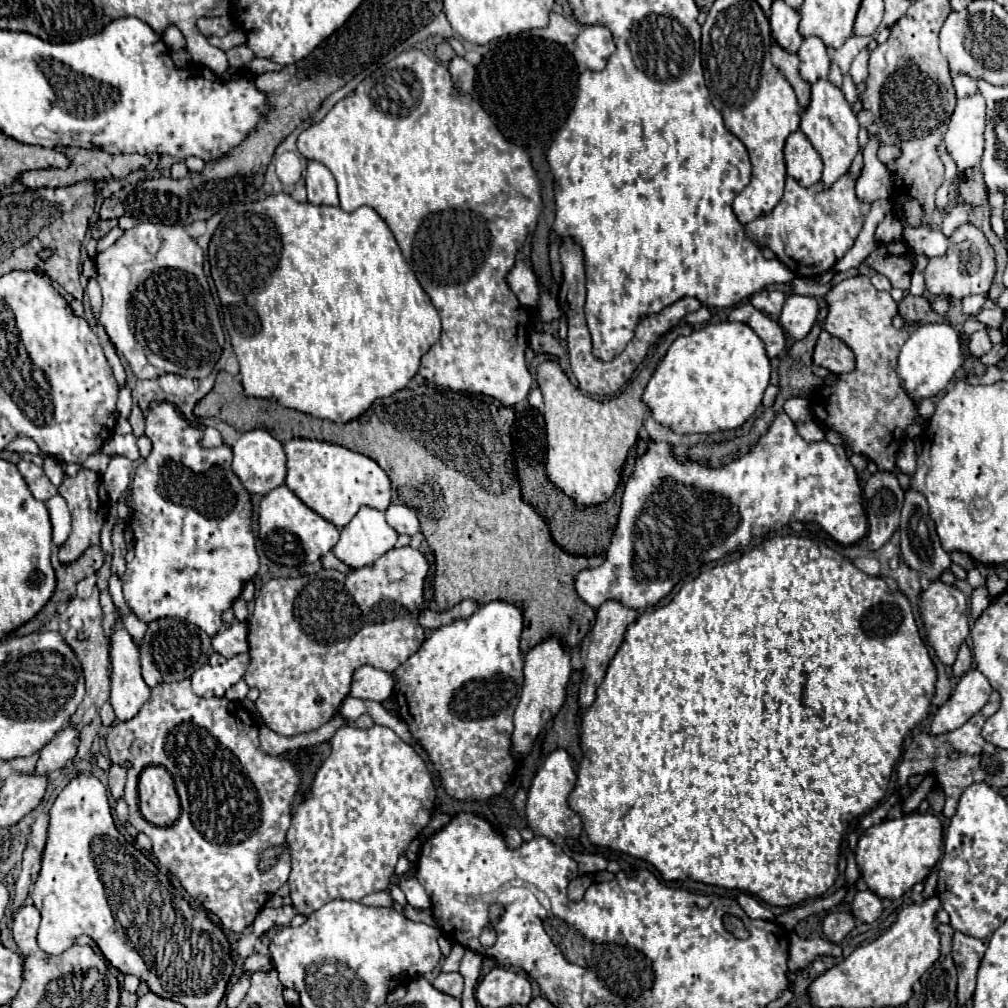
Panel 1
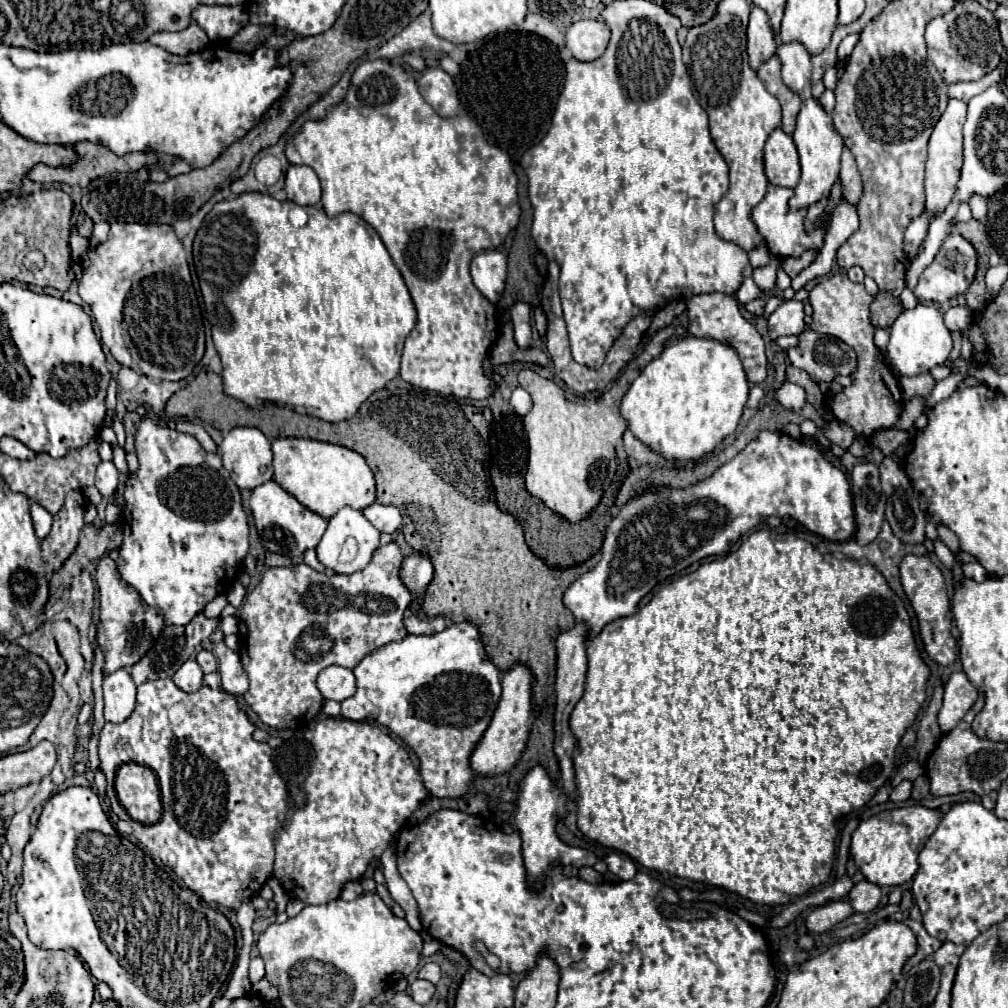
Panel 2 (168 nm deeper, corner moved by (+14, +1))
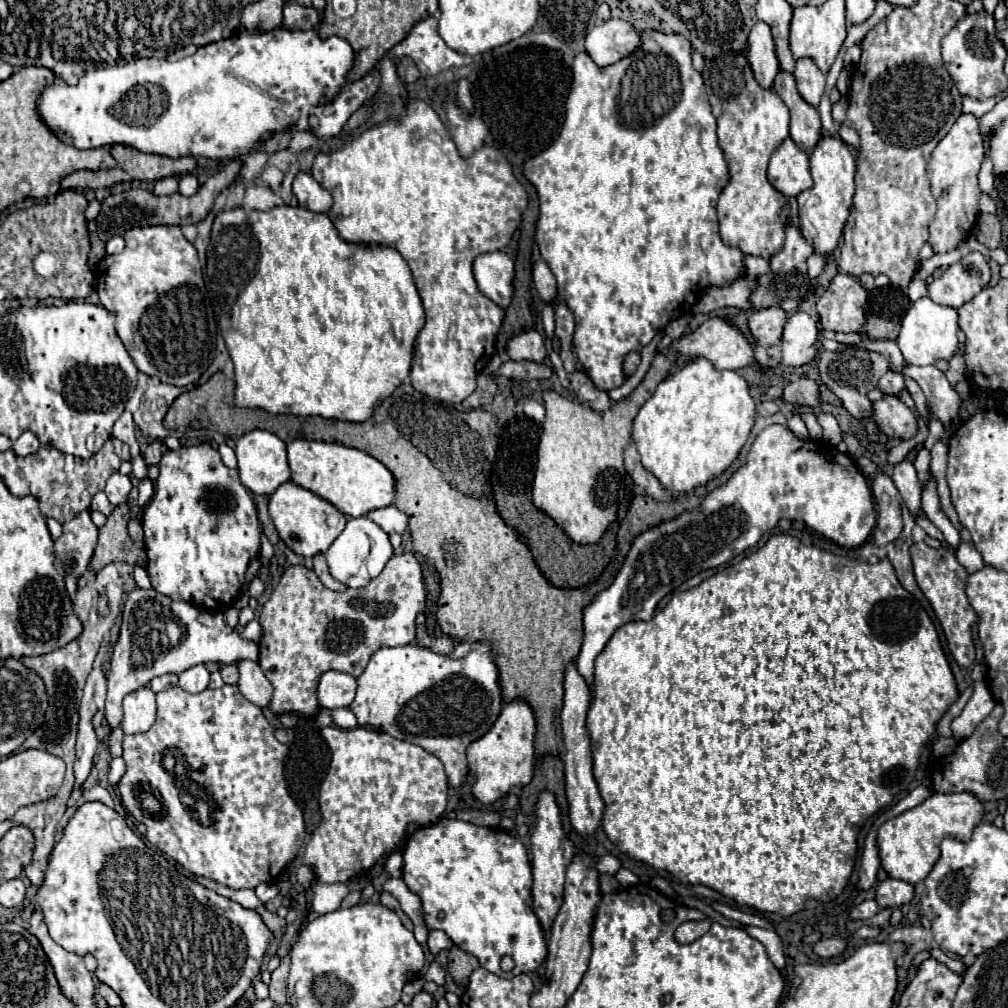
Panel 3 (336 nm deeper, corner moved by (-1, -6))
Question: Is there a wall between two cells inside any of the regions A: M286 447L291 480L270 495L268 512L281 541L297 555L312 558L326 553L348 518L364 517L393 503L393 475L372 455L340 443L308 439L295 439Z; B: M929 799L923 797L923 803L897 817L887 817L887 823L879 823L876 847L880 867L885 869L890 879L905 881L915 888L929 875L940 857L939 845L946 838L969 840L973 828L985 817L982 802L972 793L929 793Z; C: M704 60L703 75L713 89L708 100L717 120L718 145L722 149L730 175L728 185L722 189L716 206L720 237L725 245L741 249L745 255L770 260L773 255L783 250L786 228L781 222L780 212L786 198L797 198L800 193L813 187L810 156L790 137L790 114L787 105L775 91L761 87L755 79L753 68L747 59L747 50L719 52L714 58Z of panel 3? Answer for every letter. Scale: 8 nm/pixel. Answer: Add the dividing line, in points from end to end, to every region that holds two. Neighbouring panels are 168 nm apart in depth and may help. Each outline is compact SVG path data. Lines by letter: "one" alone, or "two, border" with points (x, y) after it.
A: two, border (290, 480), (324, 498), (348, 517)
B: one
C: two, border (789, 136), (770, 155), (766, 171), (768, 180), (786, 197)

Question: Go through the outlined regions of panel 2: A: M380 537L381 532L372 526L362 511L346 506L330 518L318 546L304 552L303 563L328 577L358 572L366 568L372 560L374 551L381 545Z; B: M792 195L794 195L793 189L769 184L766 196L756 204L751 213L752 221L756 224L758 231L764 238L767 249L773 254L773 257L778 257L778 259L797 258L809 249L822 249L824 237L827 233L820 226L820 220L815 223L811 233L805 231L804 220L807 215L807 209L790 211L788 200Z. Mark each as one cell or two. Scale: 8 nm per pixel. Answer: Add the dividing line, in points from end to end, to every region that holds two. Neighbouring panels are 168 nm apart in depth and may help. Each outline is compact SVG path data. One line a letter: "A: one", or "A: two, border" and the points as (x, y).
A: two, border (315, 549), (317, 559), (335, 573)
B: one

